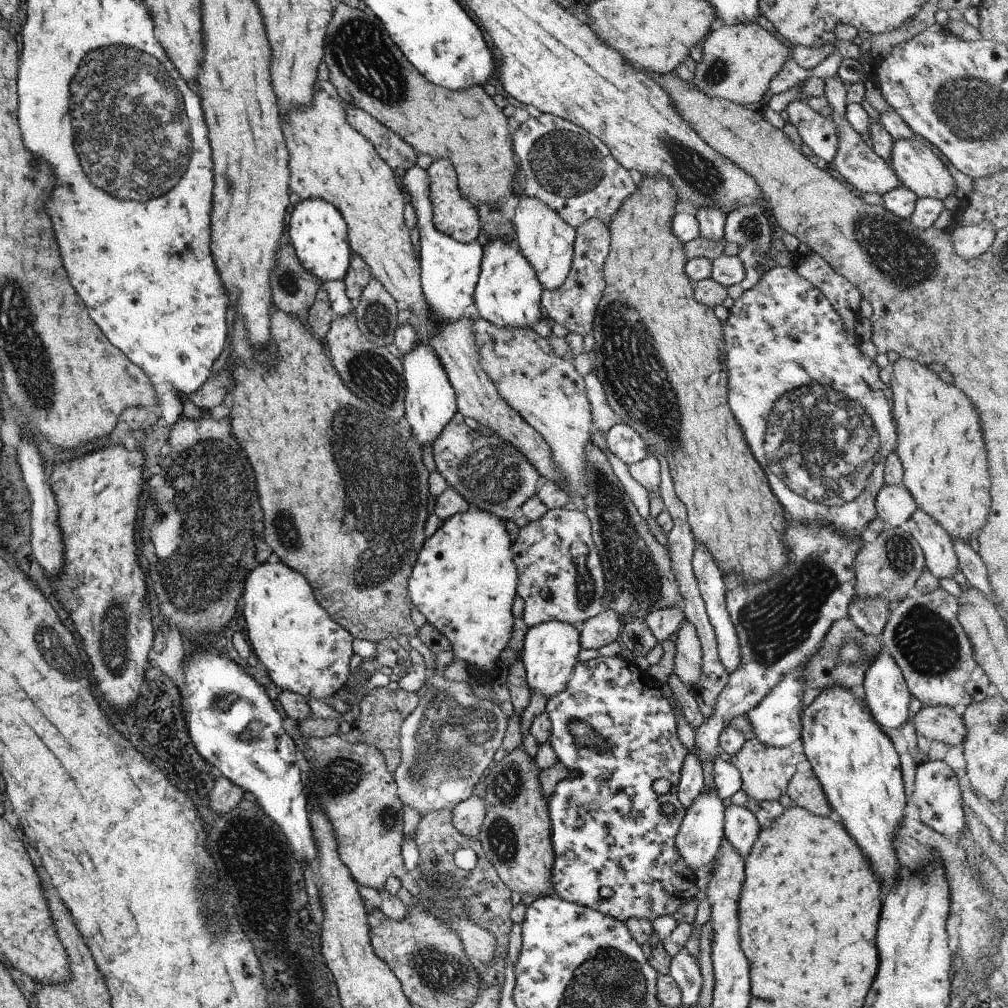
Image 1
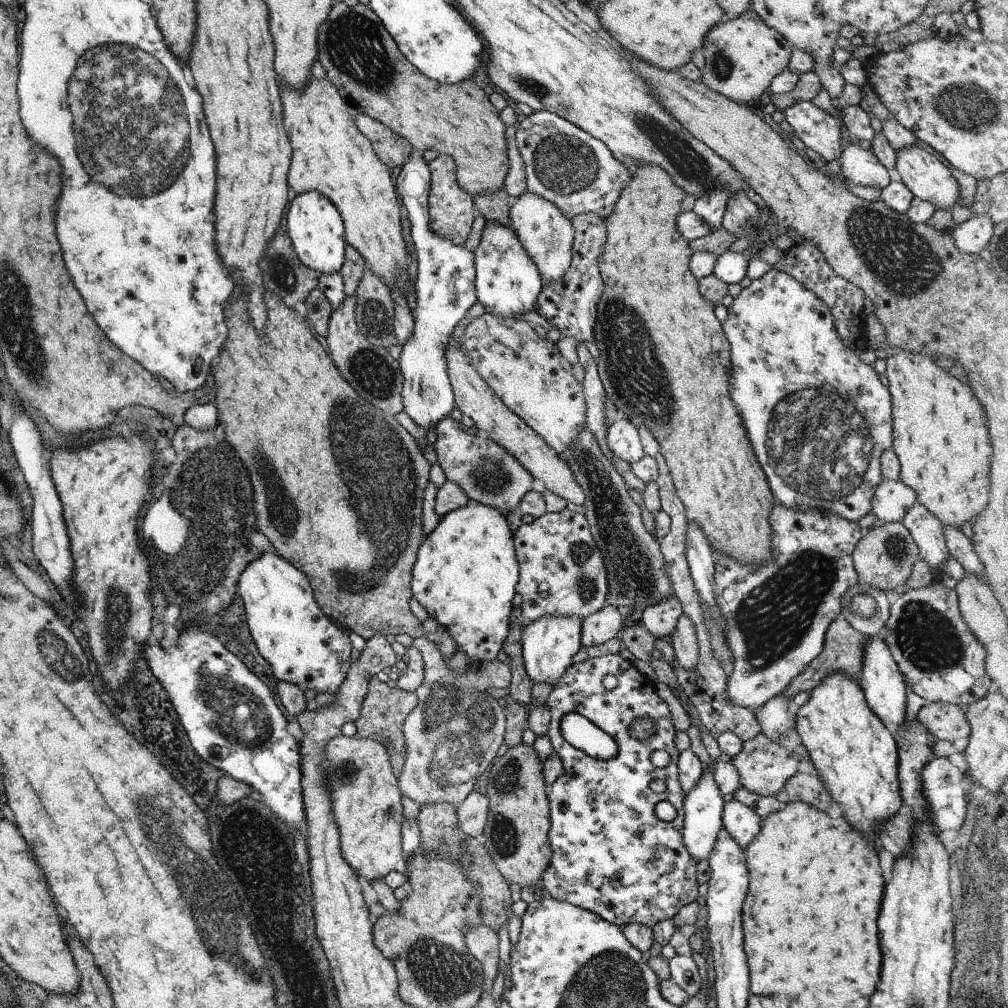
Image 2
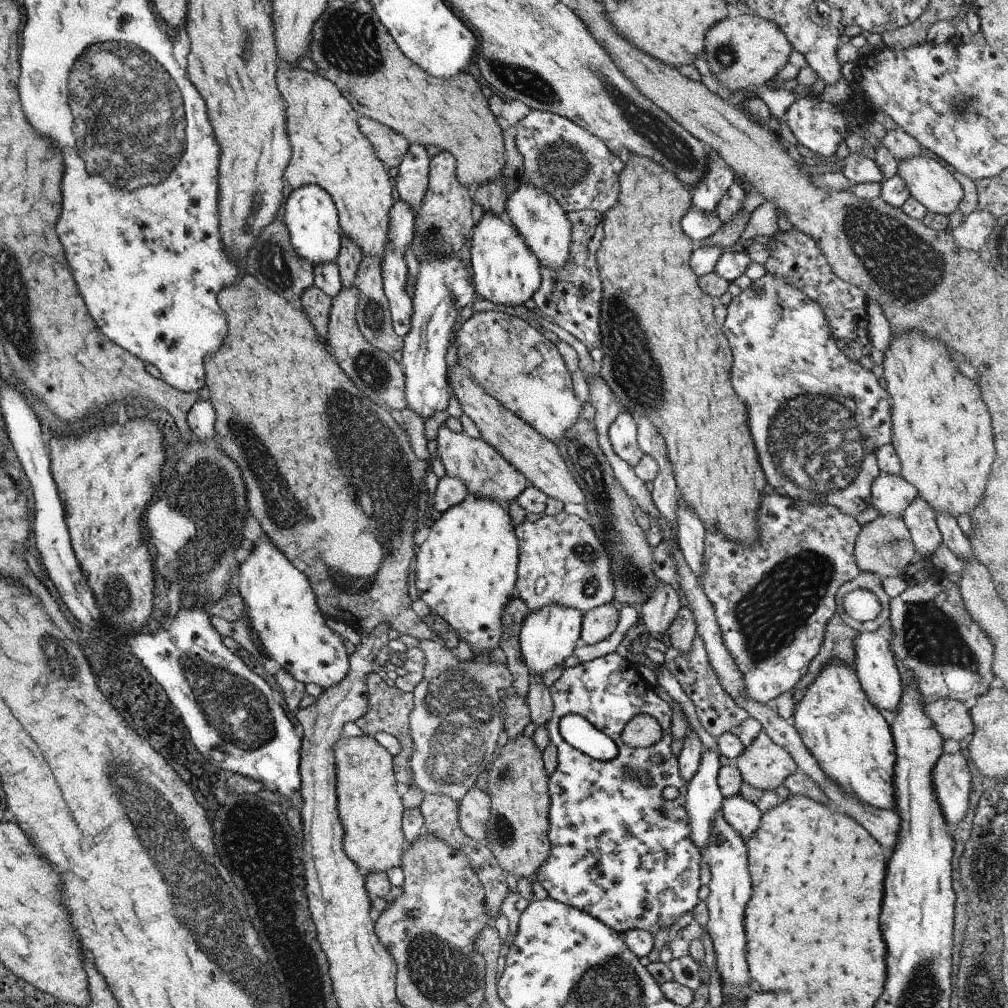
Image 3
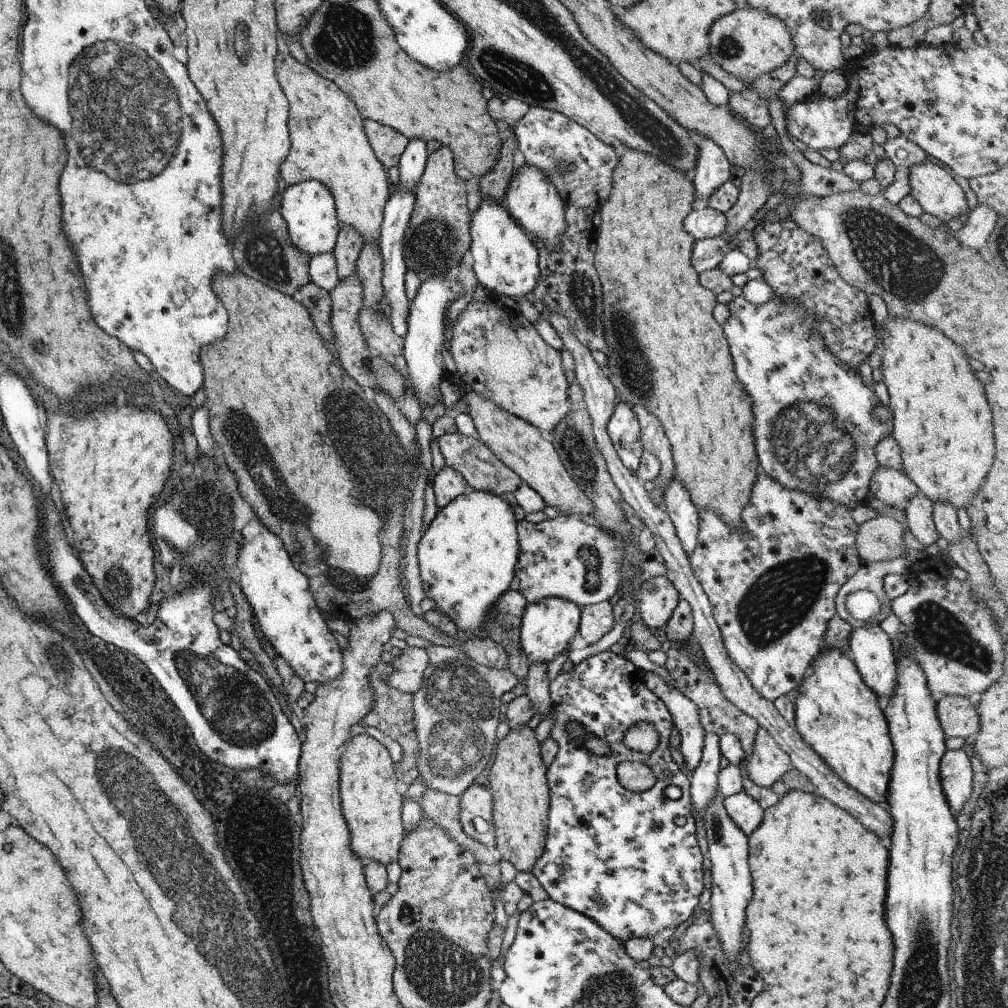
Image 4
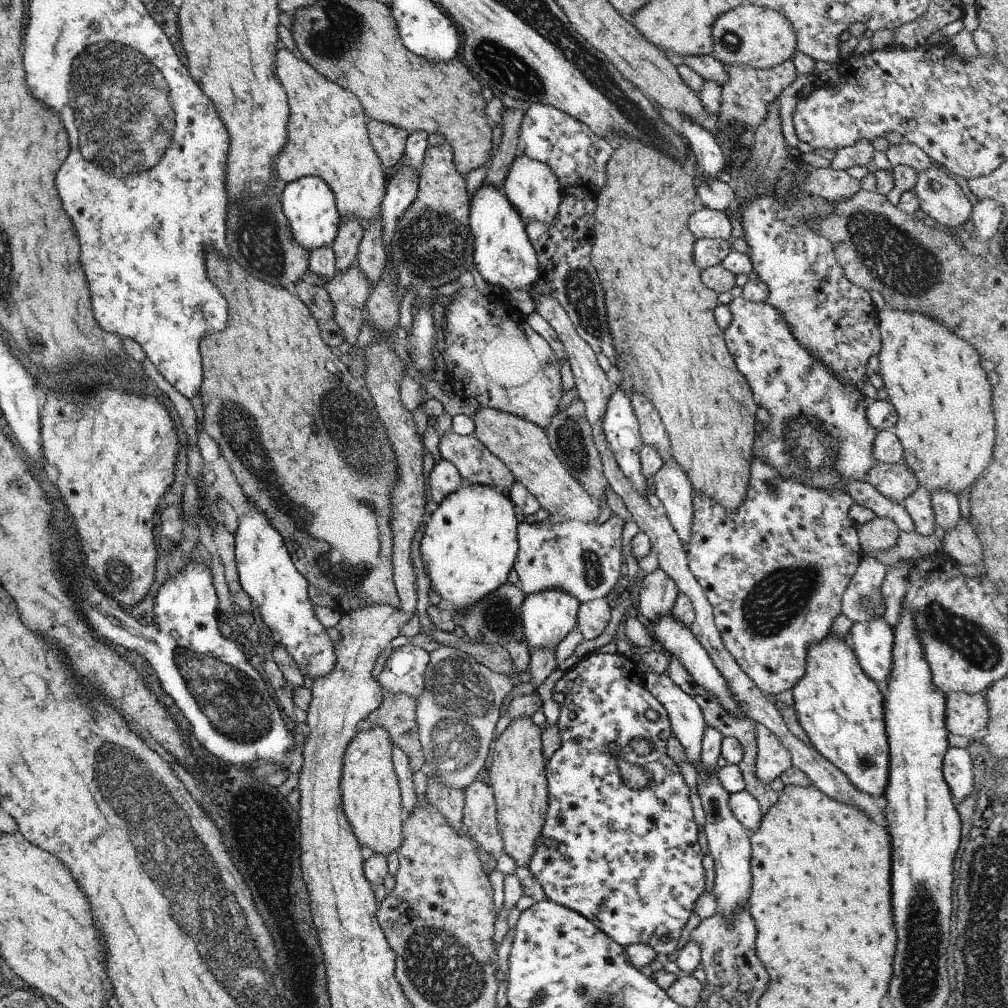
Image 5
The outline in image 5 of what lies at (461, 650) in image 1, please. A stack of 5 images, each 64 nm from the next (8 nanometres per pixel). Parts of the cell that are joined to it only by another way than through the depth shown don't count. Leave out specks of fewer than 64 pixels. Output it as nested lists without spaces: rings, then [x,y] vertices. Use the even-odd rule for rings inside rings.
[[[464,481],[452,493],[446,494],[431,515],[425,518],[419,543],[421,562],[430,580],[429,590],[433,589],[439,593],[442,605],[453,614],[453,619],[457,613],[464,613],[469,607],[474,607],[479,599],[483,599],[485,595],[507,582],[507,573],[513,566],[518,547],[518,523],[513,506],[505,492],[487,485]]]

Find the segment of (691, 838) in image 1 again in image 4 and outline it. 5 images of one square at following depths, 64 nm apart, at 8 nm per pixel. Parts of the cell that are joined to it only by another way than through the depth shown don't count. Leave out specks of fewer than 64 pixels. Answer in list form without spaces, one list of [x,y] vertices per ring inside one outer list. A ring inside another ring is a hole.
[[[704,733],[703,746],[698,765],[694,768],[688,788],[693,810],[703,810],[706,802],[716,795],[717,773],[719,769],[720,750],[718,736],[713,733]]]

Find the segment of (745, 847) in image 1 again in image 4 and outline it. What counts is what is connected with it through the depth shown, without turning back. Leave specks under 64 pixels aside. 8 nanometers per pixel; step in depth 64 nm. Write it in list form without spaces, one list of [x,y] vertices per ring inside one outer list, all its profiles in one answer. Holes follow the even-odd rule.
[[[745,791],[729,795],[722,800],[725,812],[729,818],[749,836],[762,821],[764,811],[756,799],[751,798]]]

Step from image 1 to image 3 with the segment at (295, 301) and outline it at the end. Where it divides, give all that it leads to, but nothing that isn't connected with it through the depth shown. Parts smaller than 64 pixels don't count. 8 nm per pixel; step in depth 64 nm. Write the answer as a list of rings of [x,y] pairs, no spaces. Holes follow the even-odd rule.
[[[273,220],[273,234],[265,228],[253,237],[252,246],[246,250],[246,255],[240,260],[239,272],[253,276],[262,285],[274,290],[275,293],[285,298],[287,302],[300,298],[300,294],[313,285],[312,265],[306,258],[300,257],[291,246],[289,235],[284,222]]]

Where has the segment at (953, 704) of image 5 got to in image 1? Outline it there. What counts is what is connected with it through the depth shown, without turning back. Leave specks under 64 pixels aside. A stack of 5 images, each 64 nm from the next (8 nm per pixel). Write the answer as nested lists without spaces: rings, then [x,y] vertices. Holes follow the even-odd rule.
[[[922,706],[913,717],[913,724],[915,733],[950,746],[961,743],[966,735],[962,718],[953,711],[953,707]]]

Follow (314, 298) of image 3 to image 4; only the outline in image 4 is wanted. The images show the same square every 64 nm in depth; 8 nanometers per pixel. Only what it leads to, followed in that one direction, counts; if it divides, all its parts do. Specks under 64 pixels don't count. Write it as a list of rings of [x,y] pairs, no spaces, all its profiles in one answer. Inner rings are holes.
[[[311,280],[298,288],[299,302],[307,309],[318,335],[323,342],[334,342],[334,332],[330,323],[330,296],[326,290]]]

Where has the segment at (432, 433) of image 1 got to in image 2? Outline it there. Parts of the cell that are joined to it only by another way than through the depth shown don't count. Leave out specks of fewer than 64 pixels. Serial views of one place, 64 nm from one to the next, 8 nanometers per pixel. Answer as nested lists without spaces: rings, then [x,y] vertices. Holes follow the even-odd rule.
[[[413,150],[400,166],[400,172],[393,181],[399,201],[407,210],[417,262],[415,280],[413,280],[415,293],[415,308],[412,310],[413,328],[406,338],[406,343],[402,344],[400,357],[397,360],[403,377],[402,410],[415,424],[429,430],[447,417],[454,407],[444,354],[457,322],[477,301],[473,296],[473,253],[464,250],[462,246],[451,244],[447,239],[435,236],[428,229],[427,197],[430,172],[428,163],[421,157],[421,152]]]

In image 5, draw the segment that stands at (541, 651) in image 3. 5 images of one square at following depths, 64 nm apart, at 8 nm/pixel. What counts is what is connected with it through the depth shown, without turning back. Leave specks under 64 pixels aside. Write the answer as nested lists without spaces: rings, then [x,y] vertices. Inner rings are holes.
[[[545,589],[524,595],[520,606],[522,631],[529,650],[554,646],[576,626],[578,600],[561,589]]]

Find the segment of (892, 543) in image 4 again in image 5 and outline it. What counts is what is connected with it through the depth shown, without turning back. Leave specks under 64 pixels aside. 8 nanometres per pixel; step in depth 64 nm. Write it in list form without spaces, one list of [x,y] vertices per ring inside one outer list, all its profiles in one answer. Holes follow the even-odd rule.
[[[876,516],[865,524],[857,525],[861,555],[871,556],[876,550],[891,548],[897,542],[899,529],[891,517]]]

